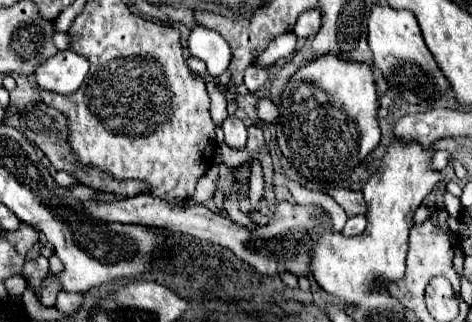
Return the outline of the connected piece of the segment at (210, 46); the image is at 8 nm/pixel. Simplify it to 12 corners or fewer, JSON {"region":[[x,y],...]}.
{"region":[[205,26],[191,30],[189,52],[221,76],[231,62],[225,38]]}

